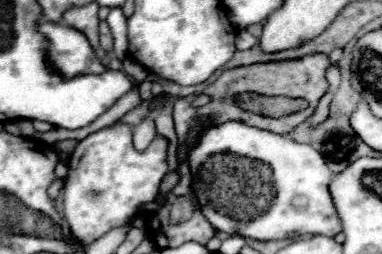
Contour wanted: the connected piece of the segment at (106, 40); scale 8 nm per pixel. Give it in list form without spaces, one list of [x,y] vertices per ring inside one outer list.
[[[100,21],[100,47],[110,53],[112,51],[112,33],[106,21]]]

